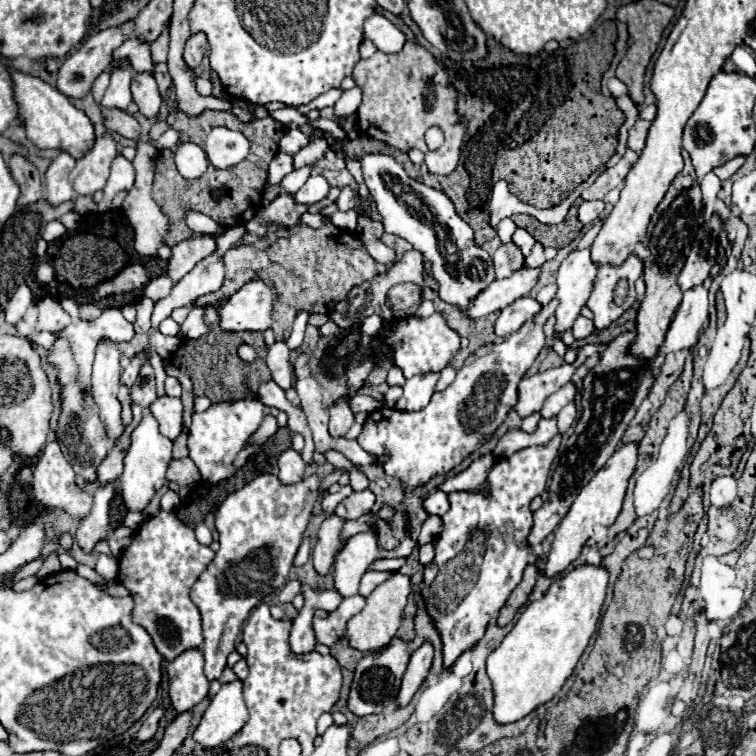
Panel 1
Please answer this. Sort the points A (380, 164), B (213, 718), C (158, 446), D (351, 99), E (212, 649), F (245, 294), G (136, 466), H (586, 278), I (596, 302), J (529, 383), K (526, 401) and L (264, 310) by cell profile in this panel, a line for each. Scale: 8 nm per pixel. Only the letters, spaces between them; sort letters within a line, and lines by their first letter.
A
B
C G
D
E
F L
H
I
J K

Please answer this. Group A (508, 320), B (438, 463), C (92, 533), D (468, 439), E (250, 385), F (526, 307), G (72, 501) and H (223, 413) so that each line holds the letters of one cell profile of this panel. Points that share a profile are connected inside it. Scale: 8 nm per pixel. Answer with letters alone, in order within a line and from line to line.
A F
B D
C
E
G
H

